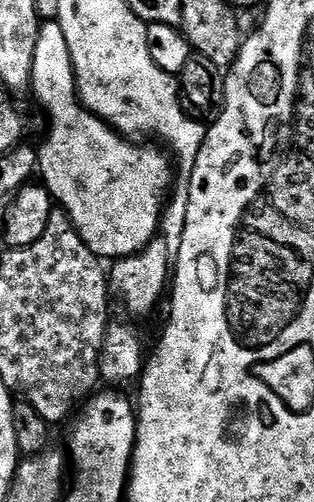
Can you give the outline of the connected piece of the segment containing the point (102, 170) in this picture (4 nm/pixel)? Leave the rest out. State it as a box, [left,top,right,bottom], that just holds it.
[30,23,173,258]

